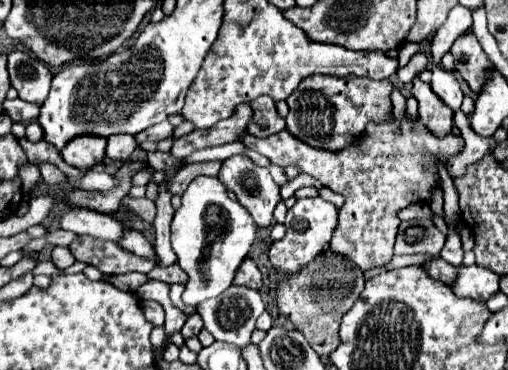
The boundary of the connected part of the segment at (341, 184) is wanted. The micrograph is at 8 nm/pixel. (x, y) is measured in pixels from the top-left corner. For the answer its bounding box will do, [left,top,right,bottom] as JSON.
[241,110,465,272]

